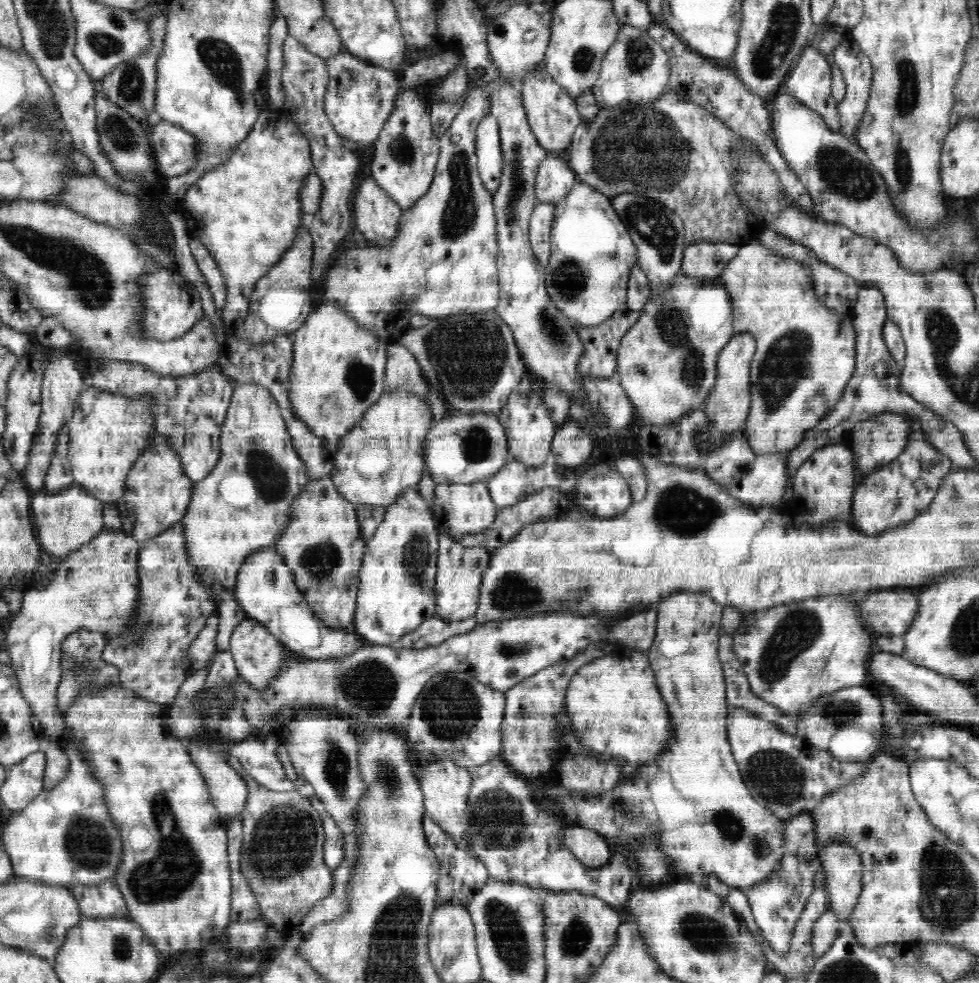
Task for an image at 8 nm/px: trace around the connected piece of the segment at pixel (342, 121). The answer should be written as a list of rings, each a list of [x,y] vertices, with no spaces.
[[[346,50],[325,60],[329,81],[324,91],[324,108],[338,135],[359,143],[358,151],[376,142],[388,117],[394,110],[398,94],[399,77],[396,72],[368,64]]]

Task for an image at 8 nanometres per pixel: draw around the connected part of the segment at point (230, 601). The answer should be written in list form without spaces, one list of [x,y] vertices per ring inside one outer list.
[[[223,589],[218,593],[218,632],[216,646],[218,652],[230,650],[231,634],[237,625],[246,619],[244,609],[236,601],[232,590]]]

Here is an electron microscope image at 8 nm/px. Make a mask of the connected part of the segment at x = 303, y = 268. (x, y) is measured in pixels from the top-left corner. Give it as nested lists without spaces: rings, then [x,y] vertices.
[[[303,223],[292,246],[284,252],[280,262],[266,273],[266,278],[280,286],[308,288],[308,284],[314,281],[310,274],[313,253],[313,238],[308,231],[308,225]]]

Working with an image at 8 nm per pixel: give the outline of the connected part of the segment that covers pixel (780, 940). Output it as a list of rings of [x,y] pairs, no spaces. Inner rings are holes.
[[[785,855],[780,866],[780,871],[769,880],[752,886],[746,897],[748,897],[753,918],[762,936],[769,942],[772,952],[778,956],[784,956],[788,954],[795,924],[806,909],[808,898],[814,892],[815,877],[822,870],[822,864],[818,857],[810,858],[807,862],[806,858]]]

